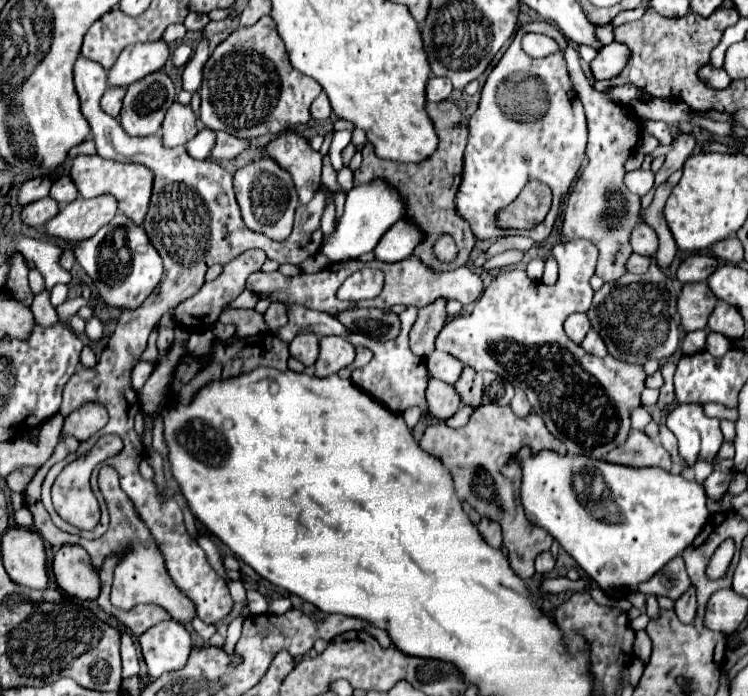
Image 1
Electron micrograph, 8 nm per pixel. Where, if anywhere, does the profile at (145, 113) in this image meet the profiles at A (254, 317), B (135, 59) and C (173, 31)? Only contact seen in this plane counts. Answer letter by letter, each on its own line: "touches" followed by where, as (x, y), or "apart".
A: apart
B: touches (143, 77)
C: apart

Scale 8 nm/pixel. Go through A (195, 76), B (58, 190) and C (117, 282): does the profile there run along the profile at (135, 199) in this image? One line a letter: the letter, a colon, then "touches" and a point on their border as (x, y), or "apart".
A: apart
B: touches (74, 185)
C: touches (129, 219)

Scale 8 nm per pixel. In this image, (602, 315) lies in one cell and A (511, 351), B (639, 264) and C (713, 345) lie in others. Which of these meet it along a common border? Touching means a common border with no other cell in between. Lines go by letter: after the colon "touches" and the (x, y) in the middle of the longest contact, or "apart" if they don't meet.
A: touches (625, 361)
B: touches (643, 271)
C: apart

